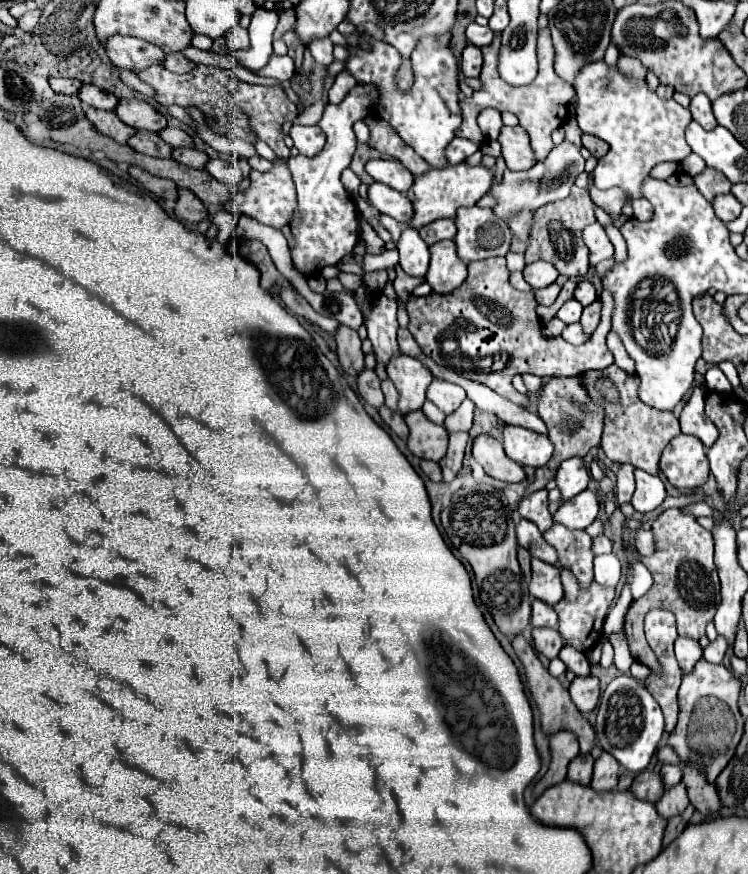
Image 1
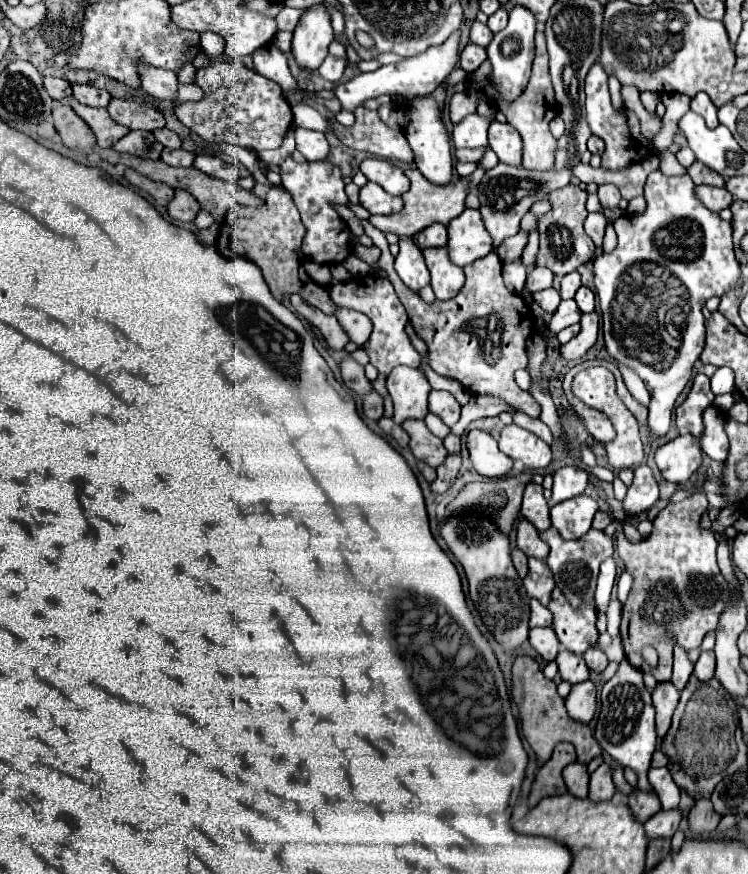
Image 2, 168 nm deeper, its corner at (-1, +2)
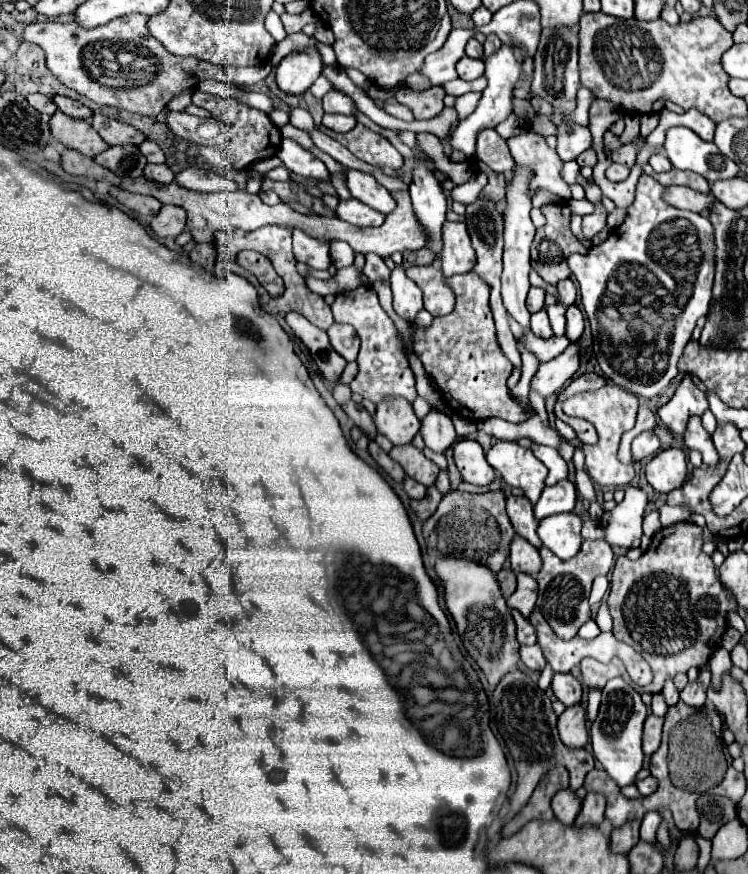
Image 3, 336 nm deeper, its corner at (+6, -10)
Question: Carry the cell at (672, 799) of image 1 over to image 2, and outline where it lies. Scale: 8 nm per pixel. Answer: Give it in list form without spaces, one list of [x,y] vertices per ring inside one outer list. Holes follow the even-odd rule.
[[[659,810],[645,822],[645,832],[649,838],[671,838],[681,822],[681,810]]]

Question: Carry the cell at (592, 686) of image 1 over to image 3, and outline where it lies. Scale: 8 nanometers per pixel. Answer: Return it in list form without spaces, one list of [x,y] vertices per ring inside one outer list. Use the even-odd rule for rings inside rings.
[[[580,704],[566,708],[558,718],[558,732],[568,748],[584,748],[588,742],[586,710]]]

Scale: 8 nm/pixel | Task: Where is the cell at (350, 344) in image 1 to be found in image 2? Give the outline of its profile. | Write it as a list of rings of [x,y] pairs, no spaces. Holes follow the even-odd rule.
[[[349,354],[341,362],[341,376],[343,376],[345,386],[355,390],[361,396],[371,390],[371,382],[365,376],[365,368],[353,356],[349,356]]]

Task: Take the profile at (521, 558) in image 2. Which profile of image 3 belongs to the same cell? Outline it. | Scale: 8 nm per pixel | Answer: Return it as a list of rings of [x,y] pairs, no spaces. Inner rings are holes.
[[[500,570],[496,578],[498,578],[498,584],[500,584],[504,598],[508,598],[516,590],[516,574],[512,570]]]

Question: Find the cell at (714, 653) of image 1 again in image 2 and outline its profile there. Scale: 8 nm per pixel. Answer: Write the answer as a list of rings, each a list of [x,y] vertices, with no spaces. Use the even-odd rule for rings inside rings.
[[[709,650],[709,652],[701,652],[699,660],[695,662],[695,670],[693,670],[693,676],[697,676],[701,682],[709,680],[715,672],[715,654]]]

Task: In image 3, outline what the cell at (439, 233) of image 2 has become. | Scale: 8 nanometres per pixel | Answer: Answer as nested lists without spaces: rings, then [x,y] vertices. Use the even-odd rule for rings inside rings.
[[[420,248],[416,252],[404,252],[404,262],[402,268],[410,268],[410,266],[428,266],[434,262],[434,254],[428,248]]]

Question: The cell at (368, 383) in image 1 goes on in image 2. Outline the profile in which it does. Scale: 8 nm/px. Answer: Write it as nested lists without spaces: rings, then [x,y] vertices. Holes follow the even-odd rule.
[[[375,390],[363,396],[363,412],[367,418],[373,418],[373,420],[379,420],[383,416],[383,398]]]

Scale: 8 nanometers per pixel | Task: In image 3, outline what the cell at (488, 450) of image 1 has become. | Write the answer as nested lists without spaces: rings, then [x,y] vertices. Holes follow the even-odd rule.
[[[470,438],[458,440],[454,442],[452,450],[454,450],[456,468],[460,470],[464,482],[486,486],[494,480],[494,470],[486,462],[484,450],[476,440],[470,440]]]

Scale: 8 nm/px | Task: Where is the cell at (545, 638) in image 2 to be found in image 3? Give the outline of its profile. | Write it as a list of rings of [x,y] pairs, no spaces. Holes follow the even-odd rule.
[[[538,644],[534,646],[522,646],[520,648],[520,656],[522,656],[522,662],[530,668],[530,670],[542,670],[546,666],[546,660],[544,660],[544,654],[540,650]]]

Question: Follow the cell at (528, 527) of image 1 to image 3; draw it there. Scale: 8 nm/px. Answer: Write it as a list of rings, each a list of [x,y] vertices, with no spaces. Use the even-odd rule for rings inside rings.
[[[516,536],[510,544],[510,564],[512,564],[514,574],[524,572],[524,574],[536,576],[542,566],[542,560],[540,560],[538,548],[532,548],[528,540]]]

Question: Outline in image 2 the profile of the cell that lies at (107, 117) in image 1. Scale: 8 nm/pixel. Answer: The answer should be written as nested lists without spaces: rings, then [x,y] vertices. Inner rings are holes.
[[[71,98],[69,104],[89,124],[89,128],[93,130],[93,134],[97,138],[97,144],[101,148],[111,148],[117,140],[121,140],[129,132],[125,126],[119,126],[117,122],[113,122],[105,108],[85,106],[85,104],[77,102],[75,98]]]

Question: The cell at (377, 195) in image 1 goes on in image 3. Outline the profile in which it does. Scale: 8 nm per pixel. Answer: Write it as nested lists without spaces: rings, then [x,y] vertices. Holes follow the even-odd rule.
[[[340,200],[336,206],[336,218],[360,226],[360,228],[370,228],[370,226],[380,226],[384,222],[384,214],[372,210],[370,206],[364,206],[360,200]]]

